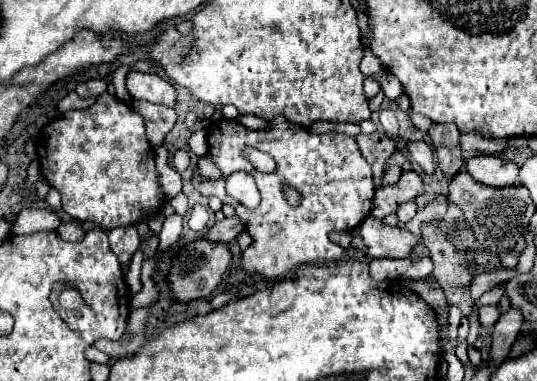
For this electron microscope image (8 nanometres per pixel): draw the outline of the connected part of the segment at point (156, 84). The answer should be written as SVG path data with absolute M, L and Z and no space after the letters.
M128 72L126 76L126 88L132 98L148 100L152 104L164 104L174 106L176 104L176 88L170 80L158 76L158 74L142 74L142 72Z

